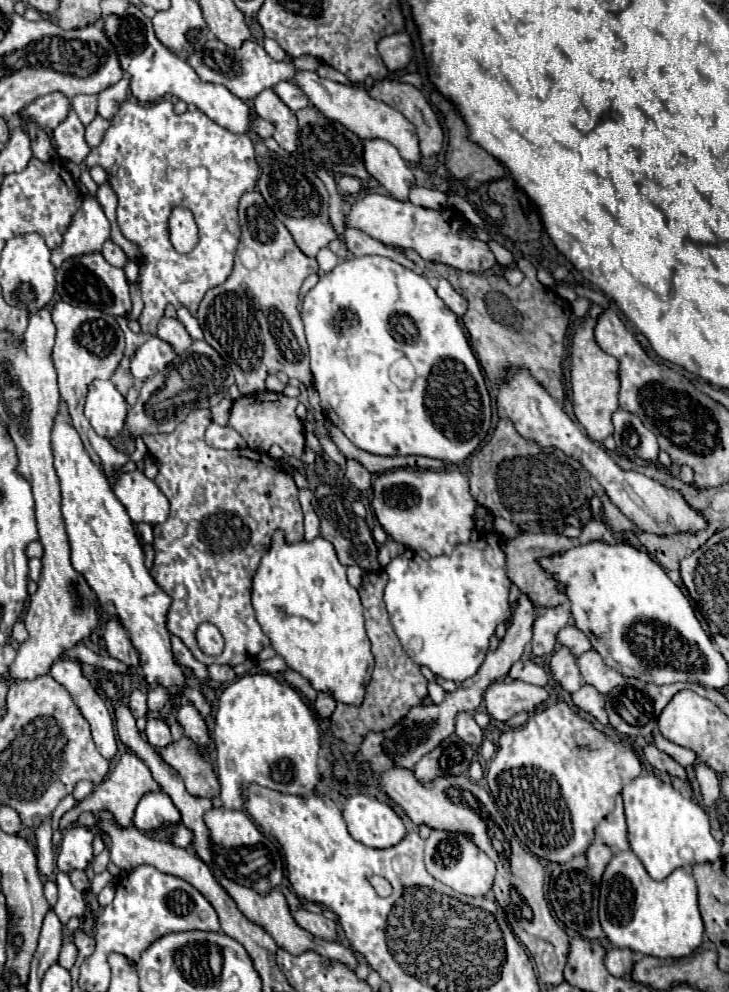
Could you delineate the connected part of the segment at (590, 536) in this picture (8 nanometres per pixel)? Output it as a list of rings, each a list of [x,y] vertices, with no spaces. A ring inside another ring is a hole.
[[[591,518],[583,530],[581,530],[581,536],[579,538],[567,538],[563,534],[557,534],[557,532],[521,532],[517,538],[513,540],[505,540],[503,542],[503,552],[507,552],[507,574],[509,574],[509,580],[513,584],[519,586],[519,590],[523,594],[529,594],[531,600],[535,600],[535,604],[539,608],[551,608],[551,606],[569,606],[569,598],[565,594],[565,590],[561,588],[561,584],[551,578],[539,564],[541,558],[549,558],[549,556],[557,556],[557,554],[563,554],[575,546],[581,546],[581,544],[587,544],[587,542],[593,542],[593,540],[603,540],[603,534],[609,530],[609,524],[605,520],[599,520],[599,518]]]

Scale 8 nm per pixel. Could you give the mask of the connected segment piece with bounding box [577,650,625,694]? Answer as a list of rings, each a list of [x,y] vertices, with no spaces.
[[[595,650],[579,656],[577,664],[579,664],[579,670],[581,670],[583,682],[599,688],[599,692],[603,692],[603,694],[609,694],[615,686],[619,686],[625,680],[623,674],[619,670],[607,666],[603,662],[601,654],[595,652]]]

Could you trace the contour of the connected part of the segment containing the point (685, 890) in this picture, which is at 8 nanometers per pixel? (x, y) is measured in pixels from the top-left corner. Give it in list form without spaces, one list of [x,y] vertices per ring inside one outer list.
[[[633,850],[617,852],[609,862],[603,882],[601,882],[601,898],[599,898],[599,920],[603,932],[617,948],[631,948],[637,954],[657,956],[657,958],[681,958],[691,954],[703,942],[703,920],[697,908],[697,886],[685,868],[677,868],[665,880],[653,880],[643,862],[633,854]]]

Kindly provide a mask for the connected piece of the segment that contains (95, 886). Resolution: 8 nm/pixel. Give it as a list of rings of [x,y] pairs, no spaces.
[[[105,870],[101,874],[95,875],[91,883],[91,891],[98,895],[99,892],[109,883],[114,881],[114,876],[110,875],[108,870]]]

